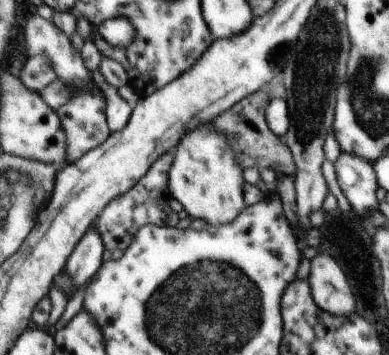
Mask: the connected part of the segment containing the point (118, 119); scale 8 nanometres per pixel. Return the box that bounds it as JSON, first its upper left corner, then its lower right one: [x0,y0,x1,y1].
[91,69,133,132]

